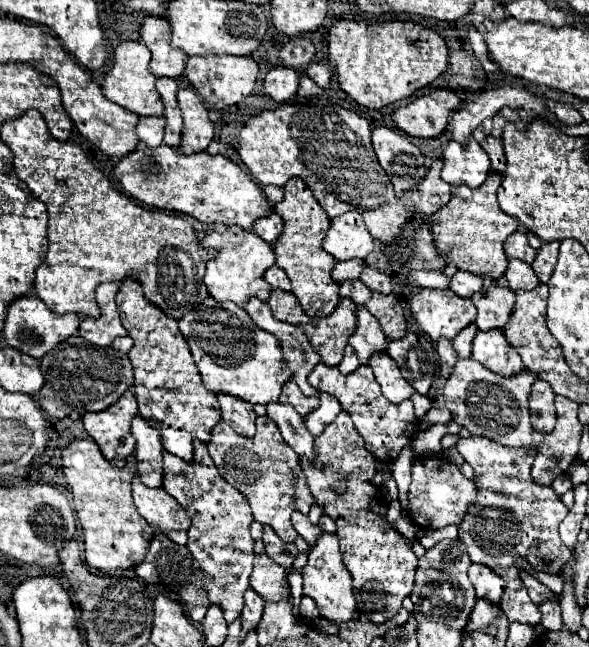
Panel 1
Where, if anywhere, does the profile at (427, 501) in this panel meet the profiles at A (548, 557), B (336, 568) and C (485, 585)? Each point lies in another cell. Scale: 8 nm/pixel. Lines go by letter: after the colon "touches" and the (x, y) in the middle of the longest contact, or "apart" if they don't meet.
A: touches (476, 489)
B: apart
C: apart

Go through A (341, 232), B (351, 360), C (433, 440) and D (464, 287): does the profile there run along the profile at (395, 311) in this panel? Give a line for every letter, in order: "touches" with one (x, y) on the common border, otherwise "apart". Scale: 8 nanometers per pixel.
A: apart
B: apart
C: apart
D: apart

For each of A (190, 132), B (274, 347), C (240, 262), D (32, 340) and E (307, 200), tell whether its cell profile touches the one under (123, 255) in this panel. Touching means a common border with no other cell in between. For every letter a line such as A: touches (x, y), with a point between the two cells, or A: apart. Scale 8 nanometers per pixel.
A: apart
B: touches (194, 308)
C: touches (203, 280)
D: touches (52, 309)
E: apart

